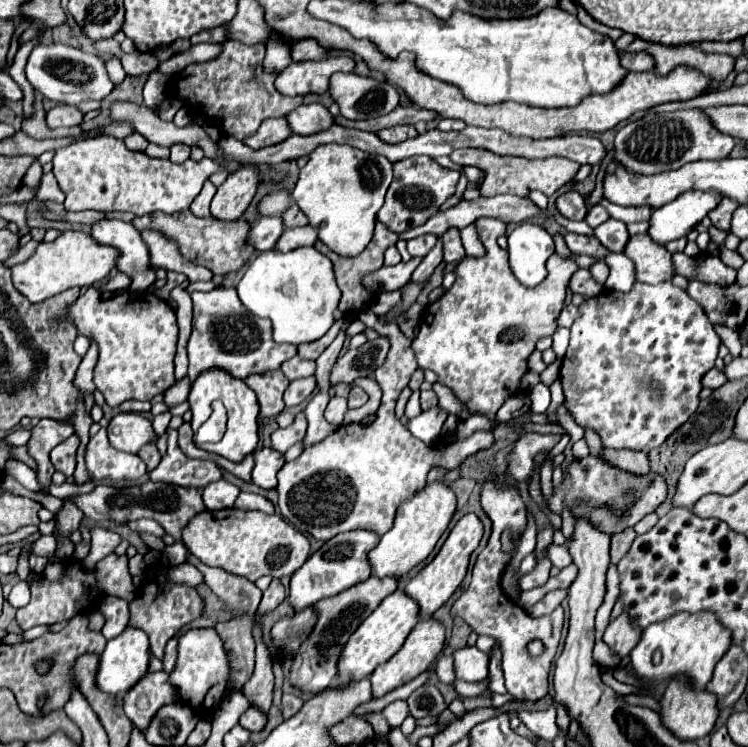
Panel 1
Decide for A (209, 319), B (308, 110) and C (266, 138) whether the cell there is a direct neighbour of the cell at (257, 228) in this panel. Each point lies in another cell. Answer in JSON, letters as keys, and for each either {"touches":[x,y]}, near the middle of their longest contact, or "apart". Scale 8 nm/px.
{"A":"apart","B":"apart","C":"apart"}

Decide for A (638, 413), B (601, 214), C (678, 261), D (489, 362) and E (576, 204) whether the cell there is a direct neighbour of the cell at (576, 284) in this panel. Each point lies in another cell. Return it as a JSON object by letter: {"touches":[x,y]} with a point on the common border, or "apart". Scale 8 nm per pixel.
{"A":{"touches":[596,296]},"B":"apart","C":"apart","D":{"touches":[571,276]},"E":"apart"}

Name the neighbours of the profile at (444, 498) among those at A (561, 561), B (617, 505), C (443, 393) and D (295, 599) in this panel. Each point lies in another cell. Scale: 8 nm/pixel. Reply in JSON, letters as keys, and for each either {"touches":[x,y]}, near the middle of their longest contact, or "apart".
{"A":"apart","B":"apart","C":"apart","D":{"touches":[369,552]}}

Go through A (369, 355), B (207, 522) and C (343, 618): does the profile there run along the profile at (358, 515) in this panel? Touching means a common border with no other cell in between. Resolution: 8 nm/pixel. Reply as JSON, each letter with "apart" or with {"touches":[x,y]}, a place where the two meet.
{"A":{"touches":[386,353]},"B":{"touches":[290,523]},"C":"apart"}

